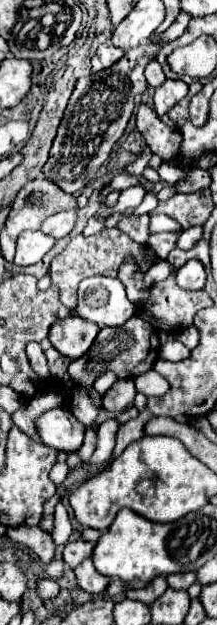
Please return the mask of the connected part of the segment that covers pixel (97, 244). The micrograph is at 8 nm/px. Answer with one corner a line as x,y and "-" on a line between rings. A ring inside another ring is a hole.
105,228
93,236
75,236
73,240
65,246
65,250
61,254
57,254
51,260
49,266
49,276
51,276
51,284
57,286
59,290
59,300
71,310
71,314
75,314
75,306
77,306
77,284
87,278
87,276
117,276
119,266
123,264
125,258
133,258
137,264
139,272
147,272
151,268
151,260
155,256
155,252
149,246
137,244
133,242
127,234
123,234
119,228

